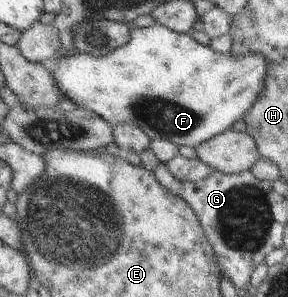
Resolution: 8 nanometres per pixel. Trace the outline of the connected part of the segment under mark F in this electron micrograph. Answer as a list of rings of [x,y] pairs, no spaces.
[[[157,22],[150,27],[131,30],[128,43],[108,55],[94,57],[80,51],[64,55],[58,58],[57,68],[52,74],[63,98],[70,99],[77,108],[94,111],[113,128],[128,122],[140,127],[150,139],[163,139],[179,146],[196,148],[200,143],[231,128],[252,109],[264,91],[266,71],[268,63],[260,51],[238,57],[230,52],[216,53],[194,33],[178,33]]]

